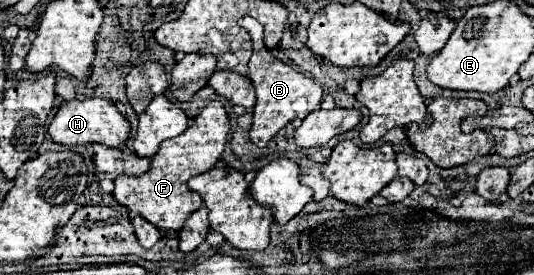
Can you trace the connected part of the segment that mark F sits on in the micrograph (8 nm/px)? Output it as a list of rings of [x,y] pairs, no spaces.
[[[209,101],[205,109],[193,119],[193,125],[173,137],[161,143],[157,155],[151,159],[151,167],[141,177],[127,177],[121,175],[115,179],[115,191],[113,197],[119,205],[125,205],[129,213],[141,215],[151,225],[155,225],[161,231],[179,231],[185,225],[185,219],[203,207],[201,197],[197,193],[187,189],[187,181],[195,175],[201,175],[215,167],[215,163],[221,159],[221,153],[225,149],[229,135],[229,115],[221,101]]]

